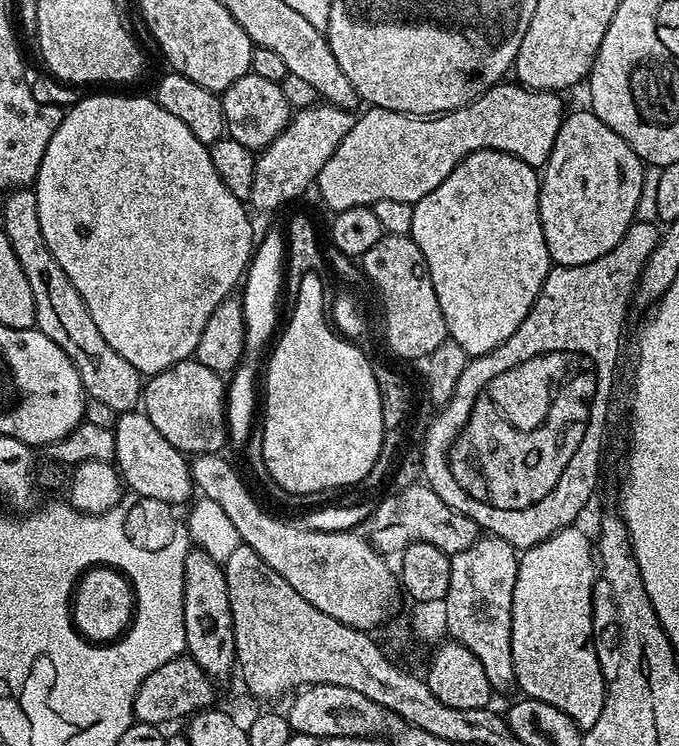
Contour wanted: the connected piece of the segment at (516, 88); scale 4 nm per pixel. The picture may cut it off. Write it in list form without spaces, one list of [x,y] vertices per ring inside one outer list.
[[[519,82],[508,83],[495,84],[466,106],[439,116],[421,118],[408,116],[404,112],[369,107],[368,113],[353,123],[350,134],[342,138],[338,150],[330,154],[330,162],[326,162],[326,166],[322,166],[322,170],[316,175],[315,187],[320,188],[321,196],[332,207],[331,211],[338,213],[347,208],[377,204],[382,198],[410,202],[414,205],[426,198],[430,190],[438,187],[451,174],[454,166],[458,166],[460,160],[465,160],[472,152],[487,148],[517,156],[532,168],[543,169],[550,158],[552,147],[558,138],[560,124],[566,115],[565,101],[560,101],[556,97],[559,95],[552,90],[526,88]]]

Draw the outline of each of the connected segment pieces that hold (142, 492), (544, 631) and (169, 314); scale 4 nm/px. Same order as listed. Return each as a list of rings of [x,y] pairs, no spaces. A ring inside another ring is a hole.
[[[143,411],[122,412],[117,415],[114,446],[116,447],[114,464],[129,493],[145,500],[157,500],[169,506],[184,503],[187,505],[193,499],[194,485],[189,457],[174,446],[170,446],[170,442],[166,442],[166,438],[158,434],[158,430],[154,430],[154,422],[150,422],[150,418],[145,416]]]
[[[580,526],[563,528],[538,546],[525,548],[519,553],[512,599],[512,629],[510,650],[516,675],[516,688],[529,700],[550,702],[558,706],[581,730],[598,722],[604,705],[604,675],[596,657],[592,638],[592,587],[596,585],[598,561],[594,544]]]
[[[151,95],[88,96],[72,109],[69,107],[58,130],[54,130],[54,138],[50,138],[46,154],[42,154],[42,166],[36,175],[34,191],[38,222],[42,222],[42,238],[46,238],[46,246],[50,246],[50,254],[54,254],[58,266],[66,270],[66,278],[74,282],[74,290],[82,294],[82,302],[86,302],[86,310],[90,310],[90,318],[94,318],[94,326],[98,326],[102,338],[106,338],[106,342],[110,342],[110,346],[114,346],[114,350],[118,350],[118,354],[122,354],[122,358],[142,374],[155,374],[189,359],[202,338],[202,330],[206,330],[206,322],[210,322],[210,314],[214,314],[214,306],[237,291],[254,251],[249,209],[245,201],[234,198],[234,194],[226,190],[226,182],[218,178],[209,145],[198,142],[187,126],[174,118],[170,110],[162,110]]]

